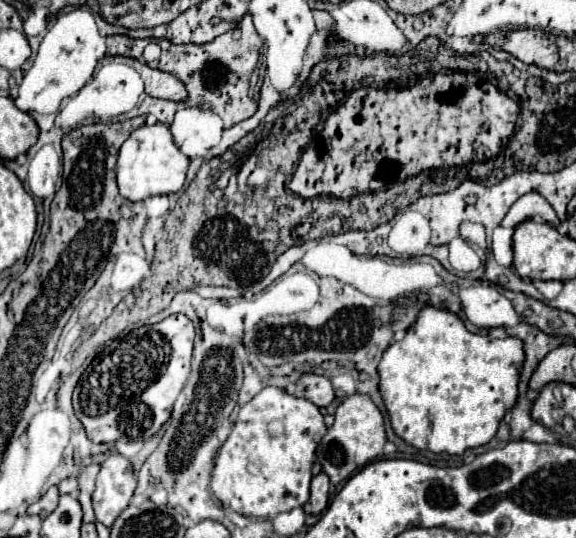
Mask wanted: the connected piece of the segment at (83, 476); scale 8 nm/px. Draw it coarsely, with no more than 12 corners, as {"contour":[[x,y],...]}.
{"contour":[[98,464],[82,468],[78,474],[78,502],[84,522],[96,520],[92,492]]}

